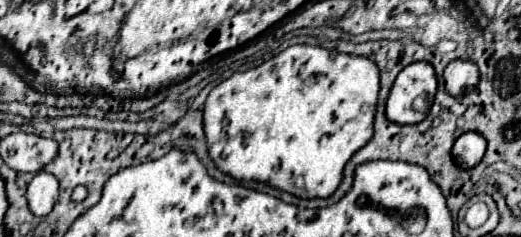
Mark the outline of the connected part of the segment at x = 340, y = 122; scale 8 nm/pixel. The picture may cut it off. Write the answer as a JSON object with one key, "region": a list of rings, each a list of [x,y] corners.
{"region":[[[295,44],[277,54],[275,58],[263,62],[257,68],[251,68],[247,72],[235,72],[231,78],[223,80],[219,86],[215,86],[205,102],[203,108],[203,124],[205,124],[205,138],[209,146],[209,156],[215,162],[215,166],[229,174],[235,180],[257,180],[271,184],[279,190],[285,190],[297,198],[329,198],[343,180],[343,166],[351,160],[355,150],[361,150],[371,142],[373,124],[375,124],[375,106],[379,98],[379,68],[375,62],[363,56],[351,56],[351,54],[339,54],[335,50],[325,50],[321,46],[307,46],[307,44]]]}

